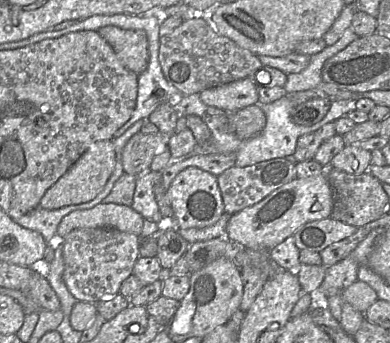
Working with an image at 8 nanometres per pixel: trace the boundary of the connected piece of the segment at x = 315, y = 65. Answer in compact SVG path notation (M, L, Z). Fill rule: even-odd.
M351 27L346 29L336 43L313 55L309 65L304 70L287 75L287 82L284 86L286 92L289 94L317 89L322 82L322 69L326 61L357 38L358 36Z

